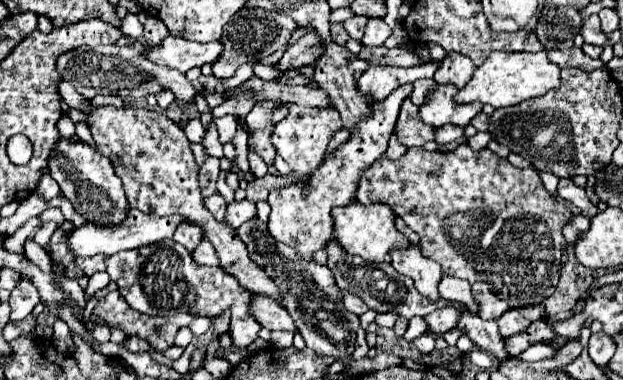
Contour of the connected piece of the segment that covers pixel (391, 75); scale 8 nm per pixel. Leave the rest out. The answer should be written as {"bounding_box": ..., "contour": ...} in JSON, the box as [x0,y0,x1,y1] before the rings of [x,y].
{"bounding_box":[357,62,439,101],"contour":[[[429,62],[424,67],[393,67],[393,65],[371,65],[357,81],[359,89],[367,95],[367,97],[377,97],[379,101],[383,101],[393,89],[405,85],[405,83],[413,83],[421,77],[433,77],[433,71],[430,67],[439,67],[438,62]]]}

